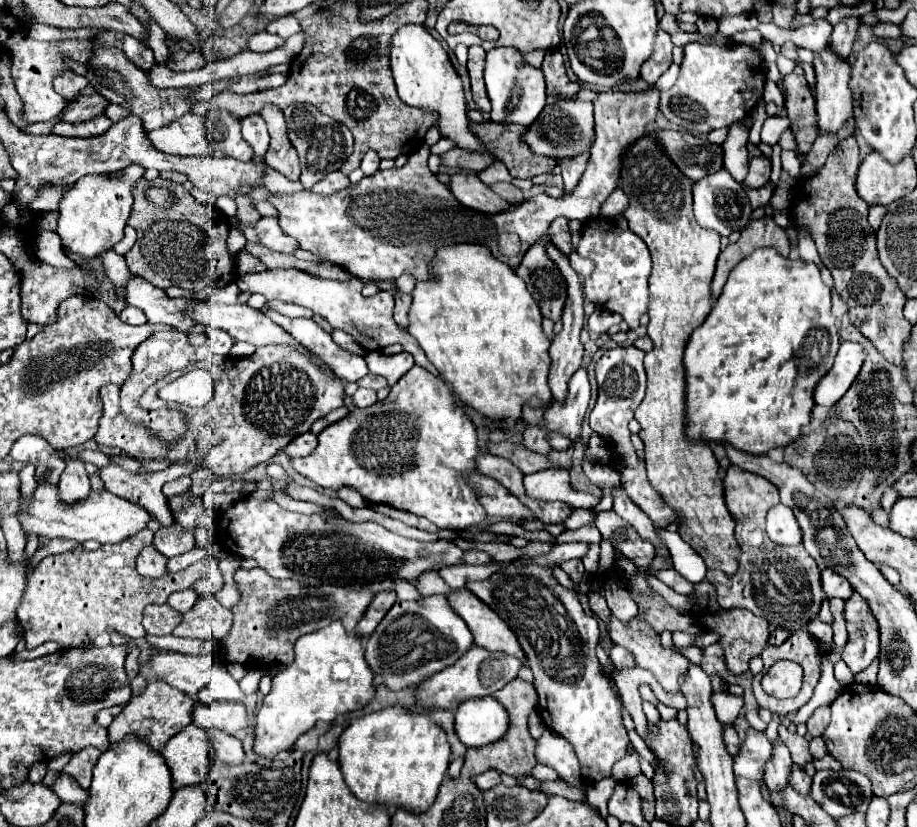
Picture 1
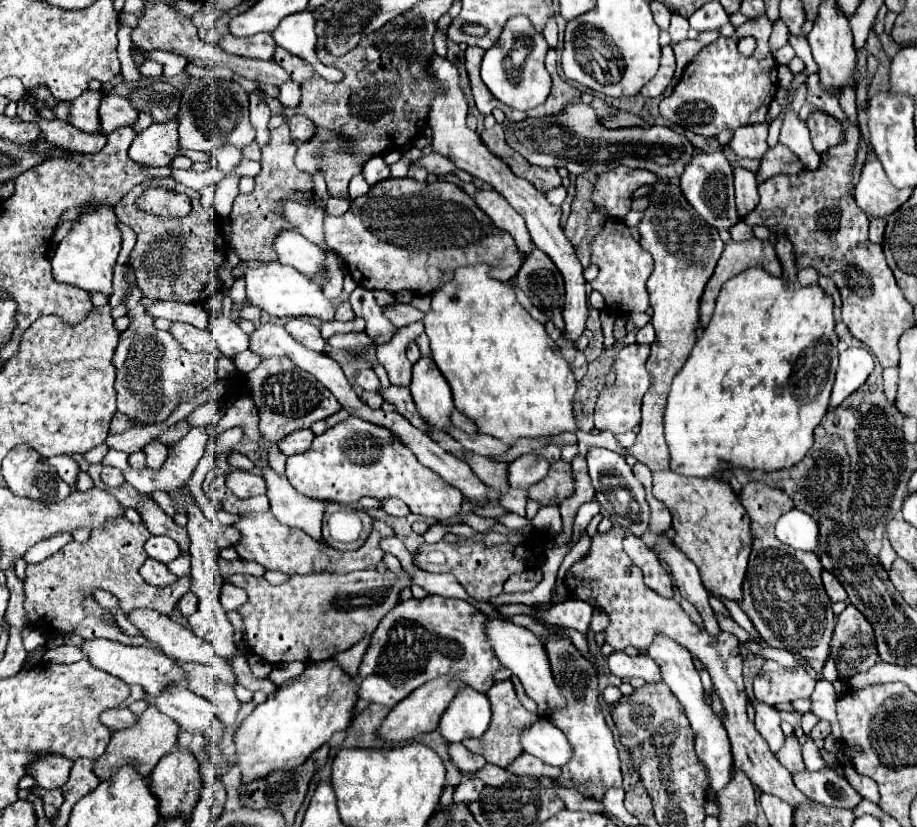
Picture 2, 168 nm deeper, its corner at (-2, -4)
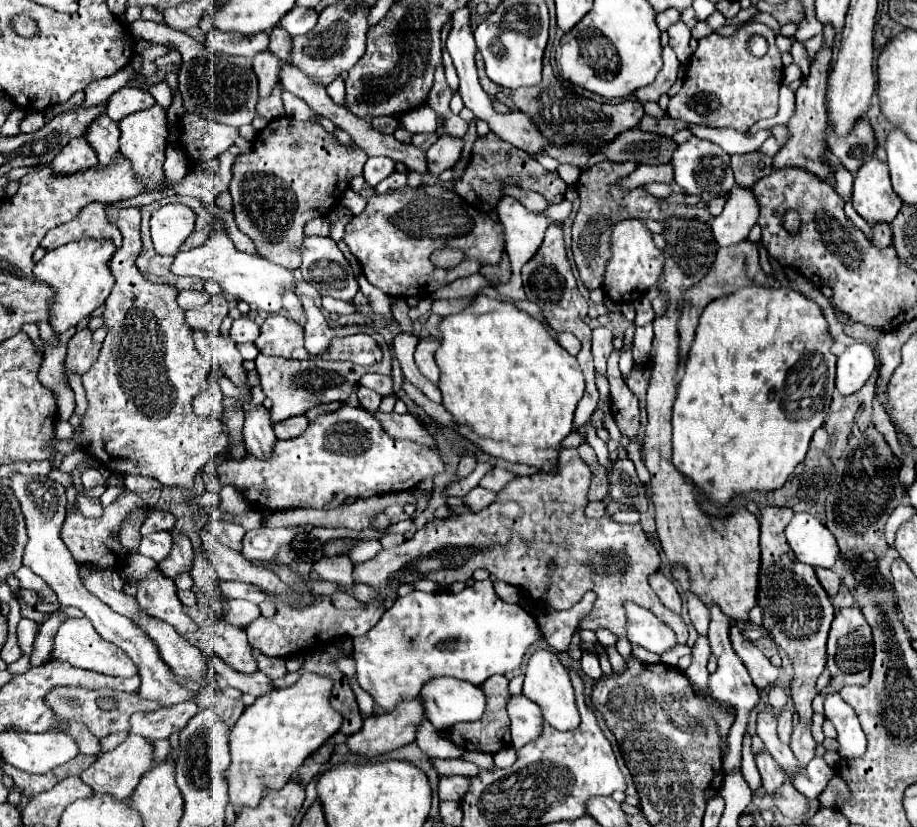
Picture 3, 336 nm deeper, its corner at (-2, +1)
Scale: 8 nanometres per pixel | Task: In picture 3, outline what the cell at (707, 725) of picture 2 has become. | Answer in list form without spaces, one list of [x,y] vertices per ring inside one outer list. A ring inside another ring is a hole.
[[[627,605],[627,639],[657,655],[677,647],[673,629],[639,605]]]

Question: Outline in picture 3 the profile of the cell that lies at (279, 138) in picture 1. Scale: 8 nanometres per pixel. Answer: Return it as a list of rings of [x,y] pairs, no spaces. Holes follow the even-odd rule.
[[[281,117],[259,131],[253,151],[235,159],[229,193],[233,197],[233,215],[261,257],[287,269],[299,267],[299,241],[303,227],[315,217],[325,217],[349,187],[355,175],[361,175],[367,153],[359,147],[345,147],[321,125]]]

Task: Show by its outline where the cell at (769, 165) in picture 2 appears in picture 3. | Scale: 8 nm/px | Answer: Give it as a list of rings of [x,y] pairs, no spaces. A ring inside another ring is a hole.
[[[823,29],[825,35],[825,47],[817,53],[813,65],[811,65],[811,73],[809,77],[803,79],[803,85],[797,89],[795,93],[795,115],[791,117],[791,121],[787,123],[789,127],[789,137],[787,143],[775,153],[773,157],[773,169],[781,169],[781,167],[803,167],[819,177],[827,177],[827,181],[833,183],[831,179],[831,171],[825,165],[825,151],[827,145],[823,141],[823,129],[827,125],[827,107],[825,107],[825,93],[827,93],[827,75],[829,75],[829,61],[831,61],[831,47],[833,47],[833,37],[835,33],[831,33],[831,29]]]

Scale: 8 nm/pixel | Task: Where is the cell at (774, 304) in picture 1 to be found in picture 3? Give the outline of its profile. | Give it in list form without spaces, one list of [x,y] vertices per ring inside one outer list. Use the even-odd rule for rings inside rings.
[[[745,285],[745,287],[739,287],[731,295],[711,301],[699,319],[695,341],[693,341],[689,357],[687,357],[685,373],[677,387],[673,419],[671,419],[671,423],[673,423],[673,465],[685,477],[689,477],[697,487],[701,487],[711,501],[715,501],[719,505],[725,505],[731,499],[733,491],[735,493],[739,493],[739,491],[775,491],[775,489],[783,487],[783,483],[789,479],[793,469],[805,459],[809,441],[811,441],[815,429],[819,429],[823,423],[821,421],[823,415],[819,417],[817,409],[829,409],[831,395],[835,389],[835,355],[831,353],[831,345],[833,345],[833,339],[829,335],[829,327],[827,327],[821,307],[813,299],[805,297],[803,293],[799,293],[791,287],[773,289],[773,287],[761,287],[761,285]]]

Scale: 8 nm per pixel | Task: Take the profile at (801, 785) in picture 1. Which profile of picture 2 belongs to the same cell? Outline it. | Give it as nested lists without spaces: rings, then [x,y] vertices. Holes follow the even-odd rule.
[[[795,734],[785,736],[783,750],[779,750],[777,758],[779,758],[779,762],[781,762],[789,772],[799,772],[799,770],[805,768],[803,758],[801,758],[801,744],[799,744],[799,740],[797,740]]]

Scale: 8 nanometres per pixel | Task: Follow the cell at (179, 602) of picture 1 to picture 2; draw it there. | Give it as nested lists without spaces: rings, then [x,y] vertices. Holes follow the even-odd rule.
[[[187,592],[179,602],[177,602],[177,608],[181,610],[183,616],[191,616],[195,610],[197,610],[197,596],[193,592]]]

